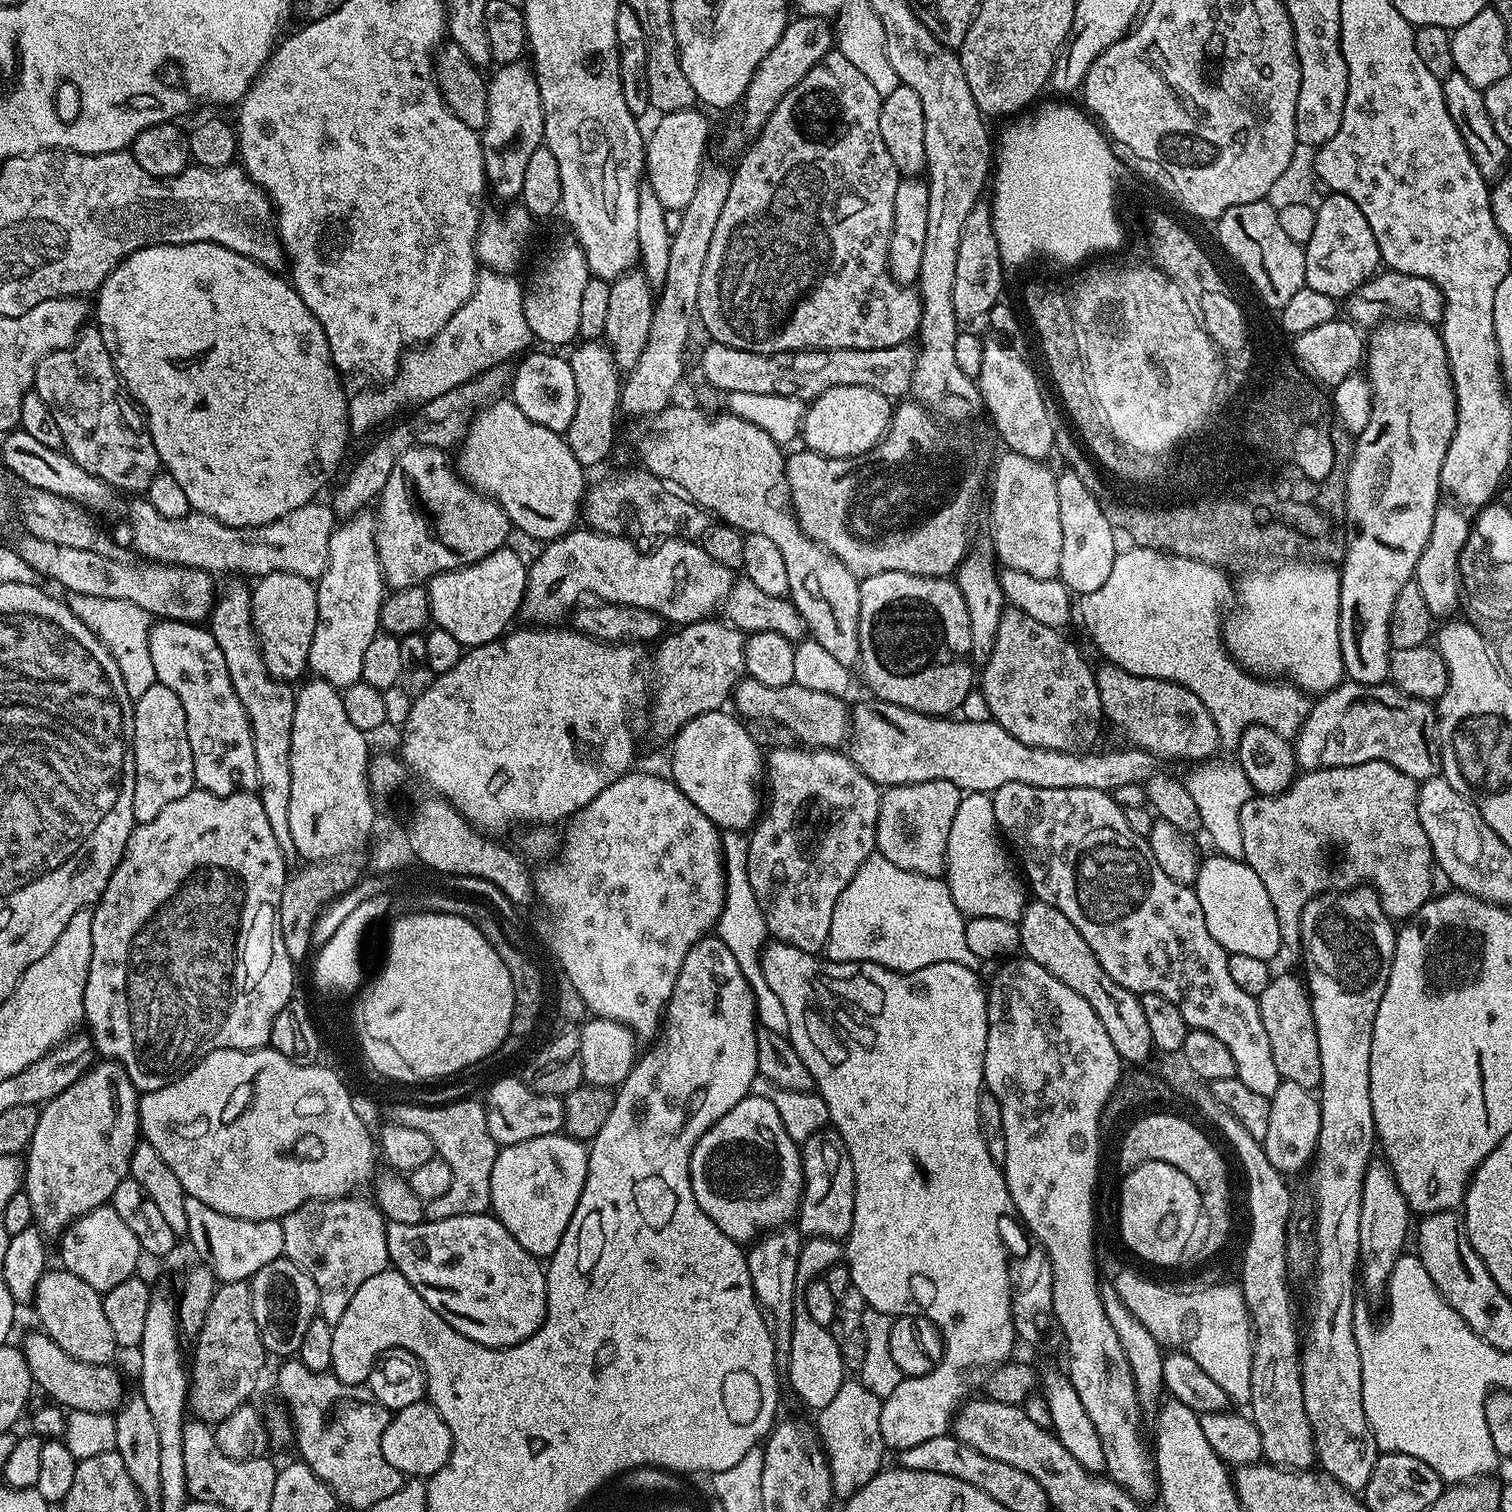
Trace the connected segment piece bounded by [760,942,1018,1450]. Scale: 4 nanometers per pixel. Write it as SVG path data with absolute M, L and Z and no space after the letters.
M779 942L769 943L763 949L760 966L770 992L782 1002L786 1010L786 1036L798 1052L798 1057L806 1062L806 1070L810 1070L815 1091L826 1102L831 1127L835 1128L842 1142L846 1142L846 1150L854 1166L854 1222L846 1237L846 1263L848 1273L852 1276L852 1288L865 1300L863 1303L867 1307L885 1312L887 1316L925 1316L934 1321L944 1339L944 1356L933 1372L927 1376L909 1376L894 1389L894 1394L883 1397L881 1434L884 1447L899 1450L918 1446L918 1442L927 1442L930 1438L947 1436L952 1426L952 1417L960 1405L969 1399L968 1375L975 1368L991 1370L1005 1363L1011 1357L1008 1355L1012 1347L1018 1344L1012 1325L1012 1291L1008 1273L1010 1255L1004 1249L1004 1240L1000 1237L1000 1219L1004 1211L1012 1208L1012 1199L1006 1186L1004 1169L994 1162L994 1158L990 1158L990 1150L986 1150L978 1122L978 1098L985 1091L984 1059L988 1033L988 993L985 981L980 981L973 969L958 966L958 962L934 962L934 966L926 966L922 970L895 972L874 962L836 962Z

